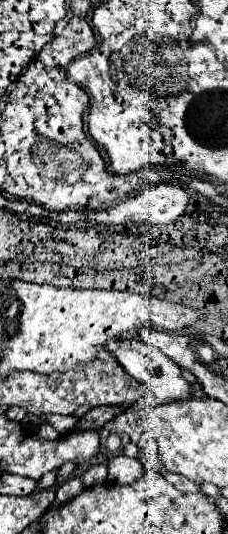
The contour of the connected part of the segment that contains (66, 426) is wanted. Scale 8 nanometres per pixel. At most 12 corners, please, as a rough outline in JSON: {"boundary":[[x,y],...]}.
{"boundary":[[46,415],[62,435],[76,425],[72,415]]}

